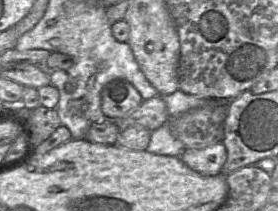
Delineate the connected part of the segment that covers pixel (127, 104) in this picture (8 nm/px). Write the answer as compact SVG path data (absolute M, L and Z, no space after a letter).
M114 79L101 92L101 109L107 119L121 118L138 108L143 98L128 81Z

